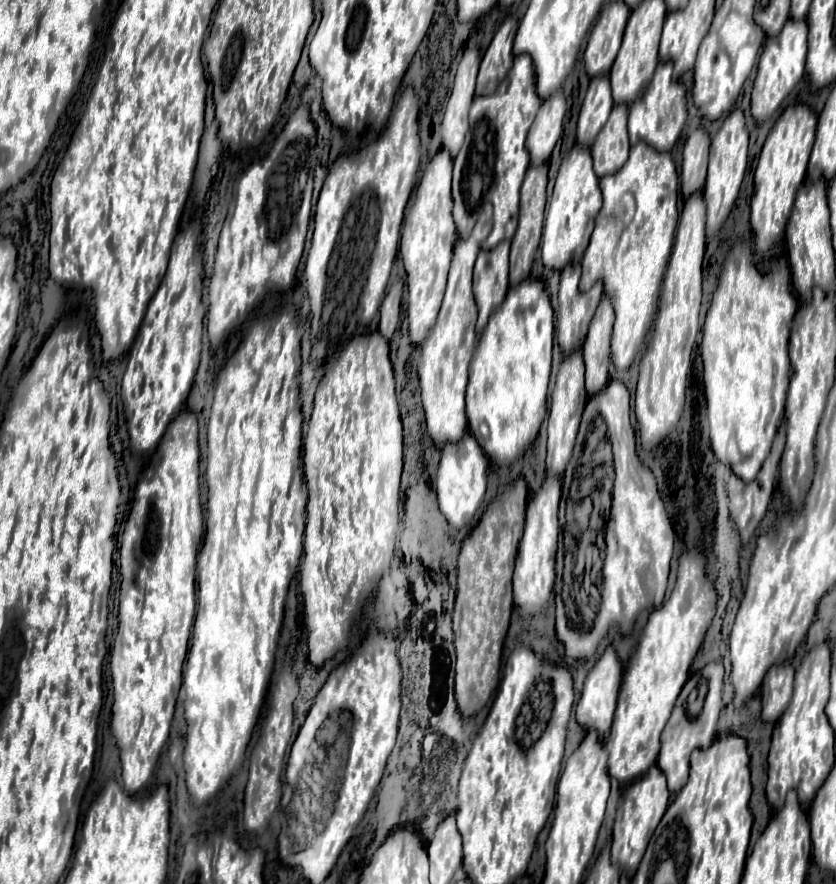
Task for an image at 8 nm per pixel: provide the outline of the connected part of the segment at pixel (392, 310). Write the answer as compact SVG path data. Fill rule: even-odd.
M402 280L394 282L388 292L386 292L386 298L380 306L380 324L378 324L378 330L384 338L392 338L394 330L398 328L398 322L400 322L400 302L402 302Z

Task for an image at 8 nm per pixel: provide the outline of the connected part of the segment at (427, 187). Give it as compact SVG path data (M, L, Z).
M442 148L424 168L416 188L414 206L402 224L400 258L408 272L408 334L414 346L422 344L422 338L426 338L430 326L434 326L436 322L446 288L446 274L450 268L452 248L458 238L452 220L450 180L452 180L452 156Z

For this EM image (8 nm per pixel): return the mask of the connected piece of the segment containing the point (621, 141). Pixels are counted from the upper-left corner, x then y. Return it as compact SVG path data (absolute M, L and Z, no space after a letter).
M616 104L610 112L608 122L596 136L592 144L592 160L594 160L594 172L598 178L618 172L626 158L628 158L628 134L626 134L626 118L628 118L628 106Z

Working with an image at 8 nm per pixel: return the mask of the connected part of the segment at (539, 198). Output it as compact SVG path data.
M538 164L538 166L530 166L522 188L520 188L520 220L518 220L518 228L516 234L512 238L512 248L510 248L510 286L514 286L514 282L522 282L522 278L528 278L530 268L532 268L532 260L534 260L534 252L538 248L540 236L542 236L542 222L544 222L544 206L546 206L546 184L548 184L548 164Z

